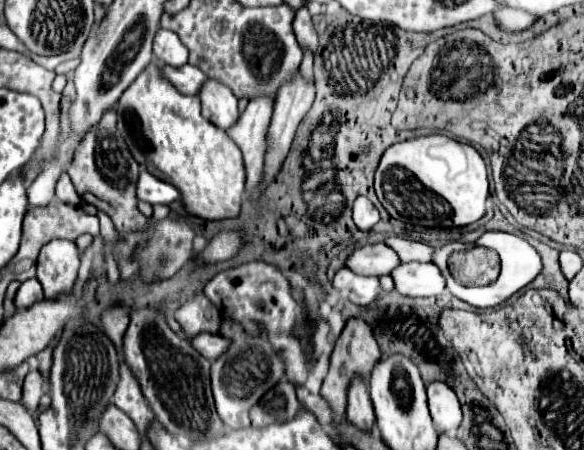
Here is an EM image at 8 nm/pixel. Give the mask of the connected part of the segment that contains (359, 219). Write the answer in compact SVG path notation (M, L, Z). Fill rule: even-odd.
M358 197L354 201L354 223L356 223L356 227L360 231L370 231L378 221L380 221L380 213L372 205L372 201L366 197Z

